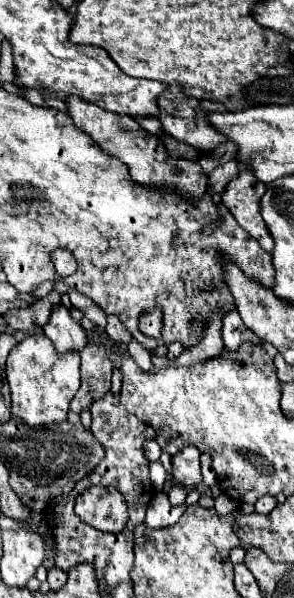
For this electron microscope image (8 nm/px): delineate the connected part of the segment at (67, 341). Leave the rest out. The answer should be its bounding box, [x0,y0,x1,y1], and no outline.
[43,304,87,352]

